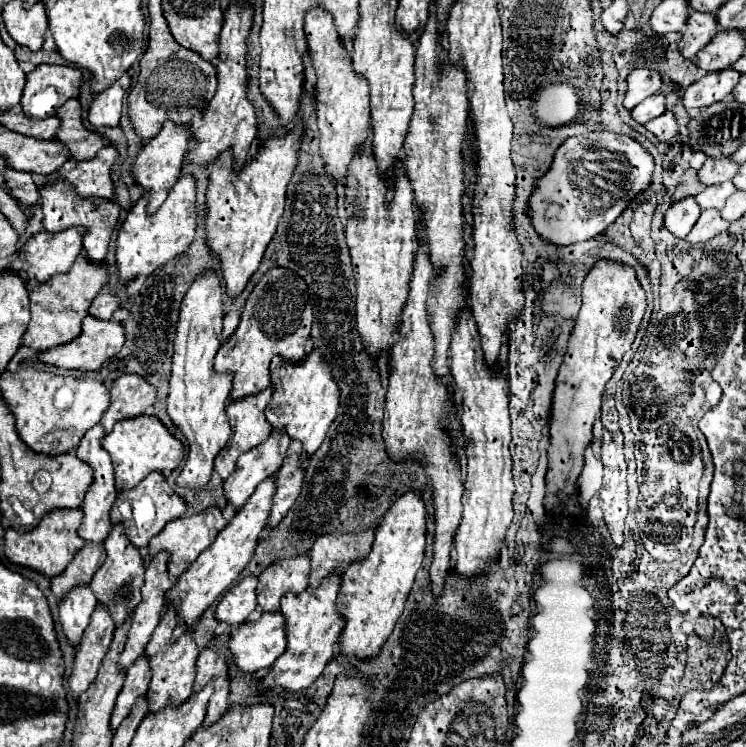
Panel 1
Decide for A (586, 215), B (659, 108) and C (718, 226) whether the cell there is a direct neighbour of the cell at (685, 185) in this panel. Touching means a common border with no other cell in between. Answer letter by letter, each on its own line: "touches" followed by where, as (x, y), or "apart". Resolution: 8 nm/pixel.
A: apart
B: apart
C: apart

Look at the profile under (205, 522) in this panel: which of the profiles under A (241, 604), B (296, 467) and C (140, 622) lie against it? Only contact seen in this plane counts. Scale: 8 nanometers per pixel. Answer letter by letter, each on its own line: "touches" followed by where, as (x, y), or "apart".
A: apart
B: apart
C: touches (168, 561)

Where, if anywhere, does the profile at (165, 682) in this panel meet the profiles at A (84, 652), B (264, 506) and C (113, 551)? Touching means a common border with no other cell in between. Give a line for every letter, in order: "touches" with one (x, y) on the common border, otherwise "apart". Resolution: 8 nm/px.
A: apart
B: touches (175, 610)
C: apart

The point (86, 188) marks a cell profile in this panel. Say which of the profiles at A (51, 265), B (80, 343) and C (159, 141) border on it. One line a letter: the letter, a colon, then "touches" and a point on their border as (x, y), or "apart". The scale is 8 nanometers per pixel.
A: apart
B: apart
C: apart

